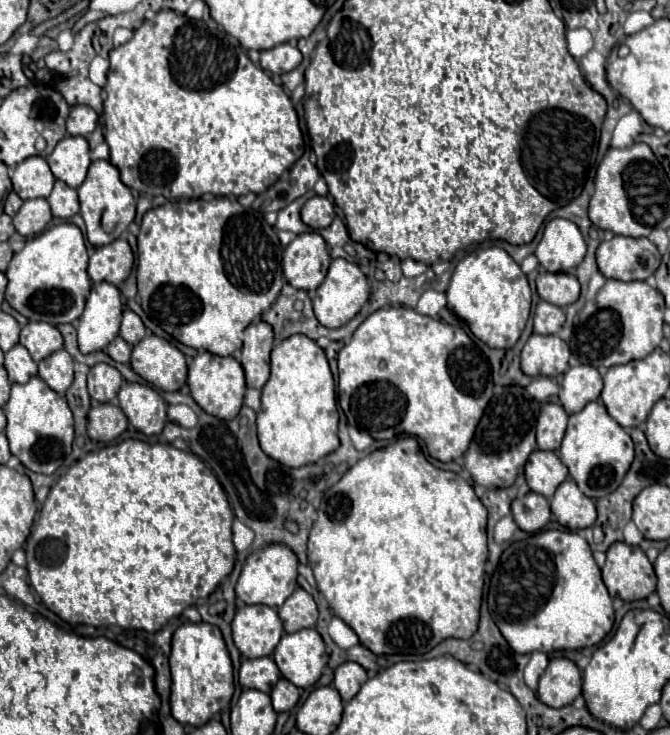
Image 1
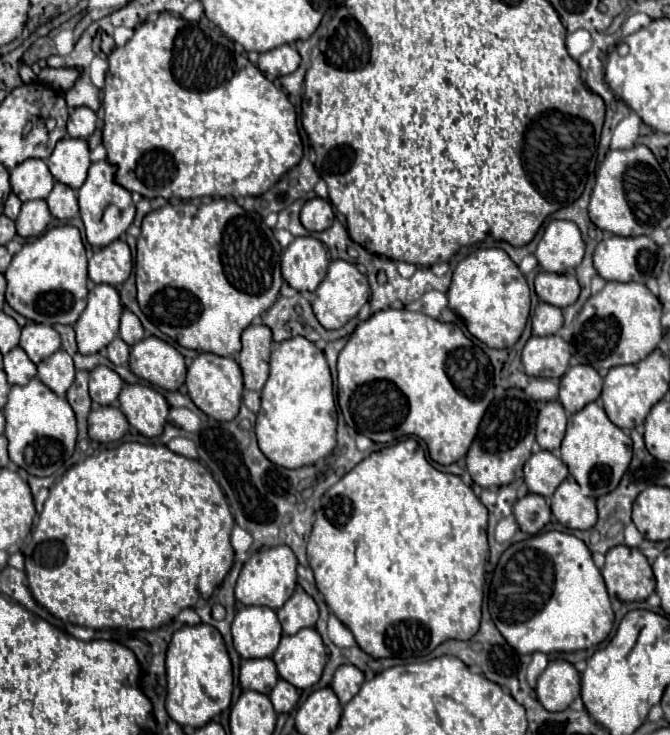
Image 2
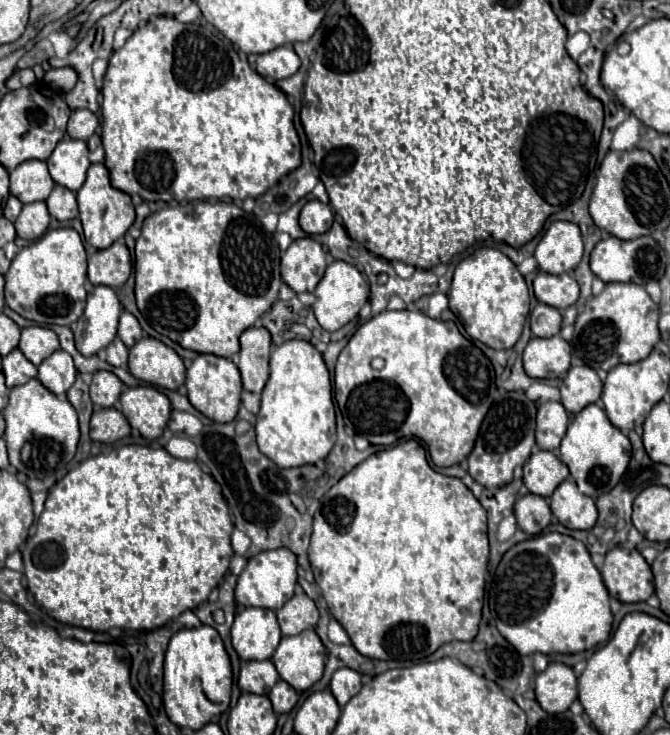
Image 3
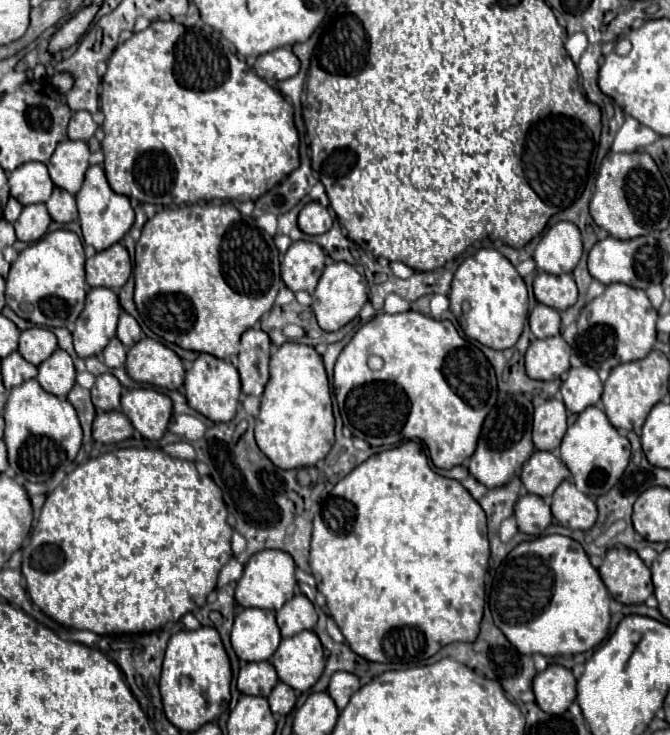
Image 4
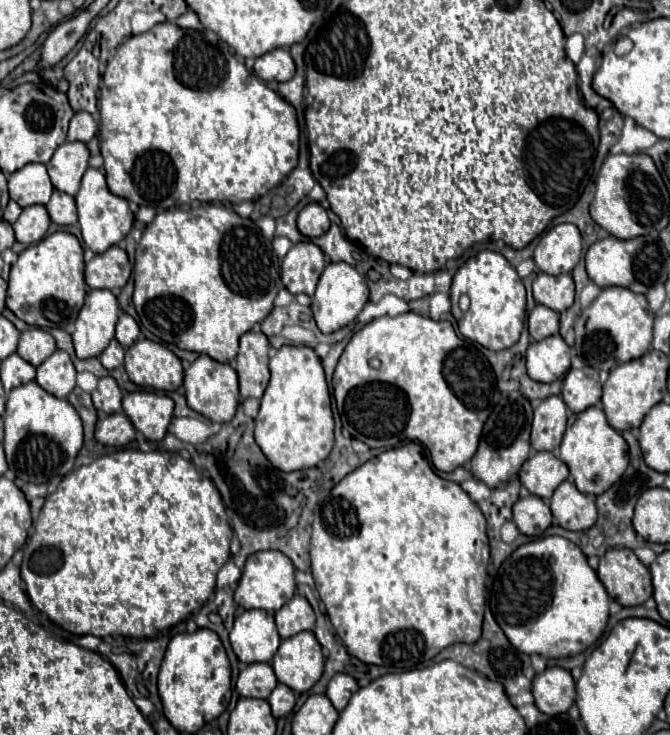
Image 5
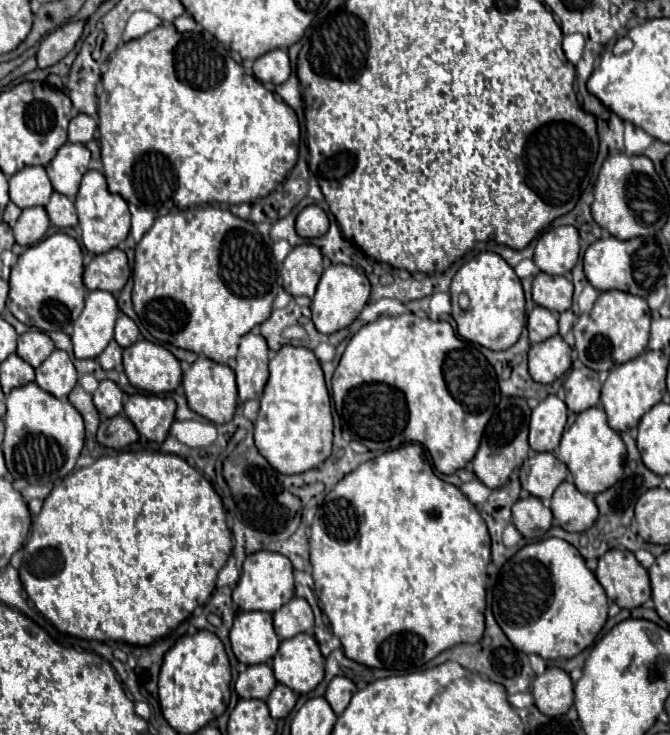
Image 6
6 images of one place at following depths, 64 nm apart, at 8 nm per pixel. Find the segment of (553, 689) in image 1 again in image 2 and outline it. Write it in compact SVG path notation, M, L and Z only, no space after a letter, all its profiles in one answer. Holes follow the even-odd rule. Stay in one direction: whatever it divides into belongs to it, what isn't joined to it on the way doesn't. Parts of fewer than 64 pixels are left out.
M552 660L538 678L536 696L544 708L550 708L550 712L568 708L568 704L580 696L578 670L566 660Z

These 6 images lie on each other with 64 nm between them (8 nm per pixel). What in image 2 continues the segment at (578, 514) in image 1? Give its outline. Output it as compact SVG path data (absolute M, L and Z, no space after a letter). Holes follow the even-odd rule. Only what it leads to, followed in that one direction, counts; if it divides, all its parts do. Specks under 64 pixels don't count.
M566 478L552 494L552 515L570 530L588 530L596 524L596 502L582 496L574 478Z

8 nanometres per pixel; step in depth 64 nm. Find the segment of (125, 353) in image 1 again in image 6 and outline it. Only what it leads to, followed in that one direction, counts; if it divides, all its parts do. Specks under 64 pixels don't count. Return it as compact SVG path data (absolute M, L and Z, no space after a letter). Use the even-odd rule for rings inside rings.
M112 340L106 350L96 358L104 370L120 370L122 364L122 348L116 344L116 340Z

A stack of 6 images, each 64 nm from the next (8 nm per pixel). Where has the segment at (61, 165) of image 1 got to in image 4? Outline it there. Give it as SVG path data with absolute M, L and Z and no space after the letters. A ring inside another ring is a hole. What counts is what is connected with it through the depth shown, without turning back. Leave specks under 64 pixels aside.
M80 140L60 142L46 164L52 182L70 194L76 194L84 182L84 172L90 166L88 156L90 156L90 150L86 142L80 142Z

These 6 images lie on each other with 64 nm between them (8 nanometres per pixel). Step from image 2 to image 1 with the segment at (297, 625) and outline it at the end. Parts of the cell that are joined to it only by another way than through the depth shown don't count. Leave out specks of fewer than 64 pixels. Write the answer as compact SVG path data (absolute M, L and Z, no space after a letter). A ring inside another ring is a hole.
M298 586L294 594L278 608L278 616L286 632L298 632L302 628L316 626L318 608L314 598L304 588Z

